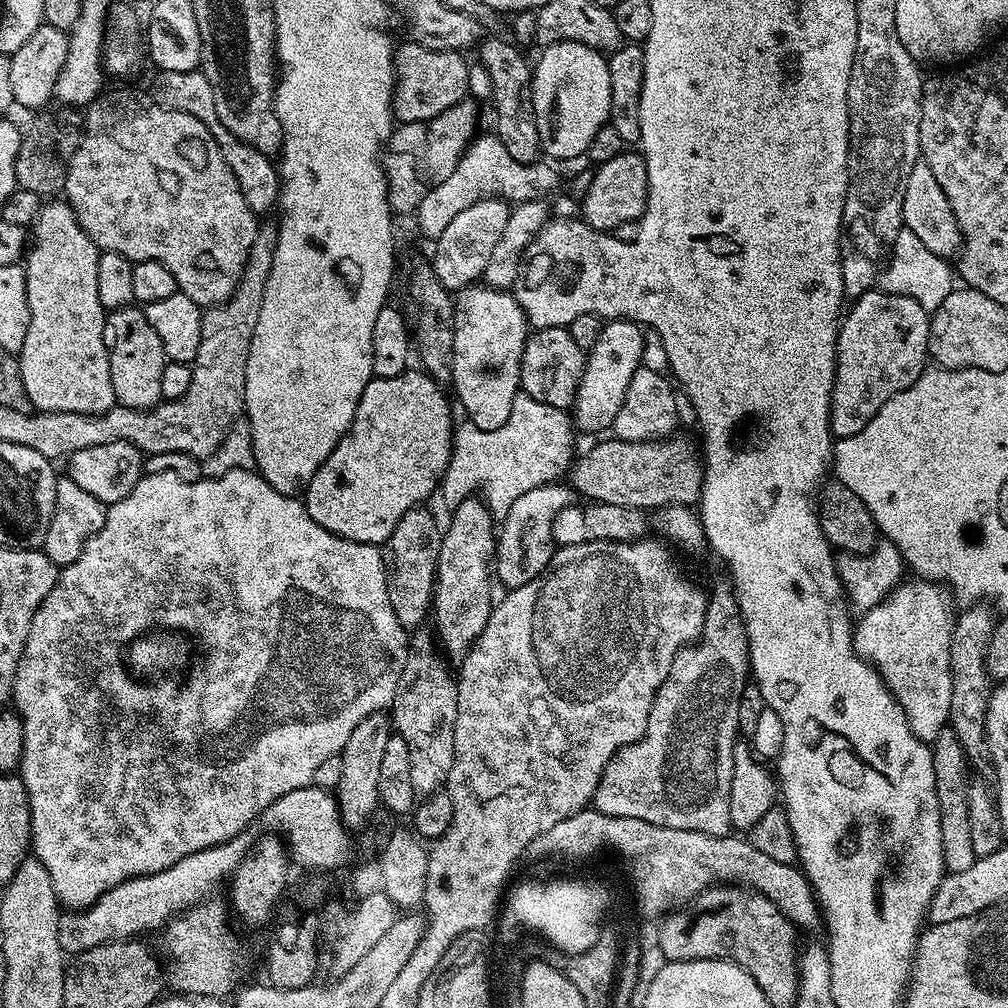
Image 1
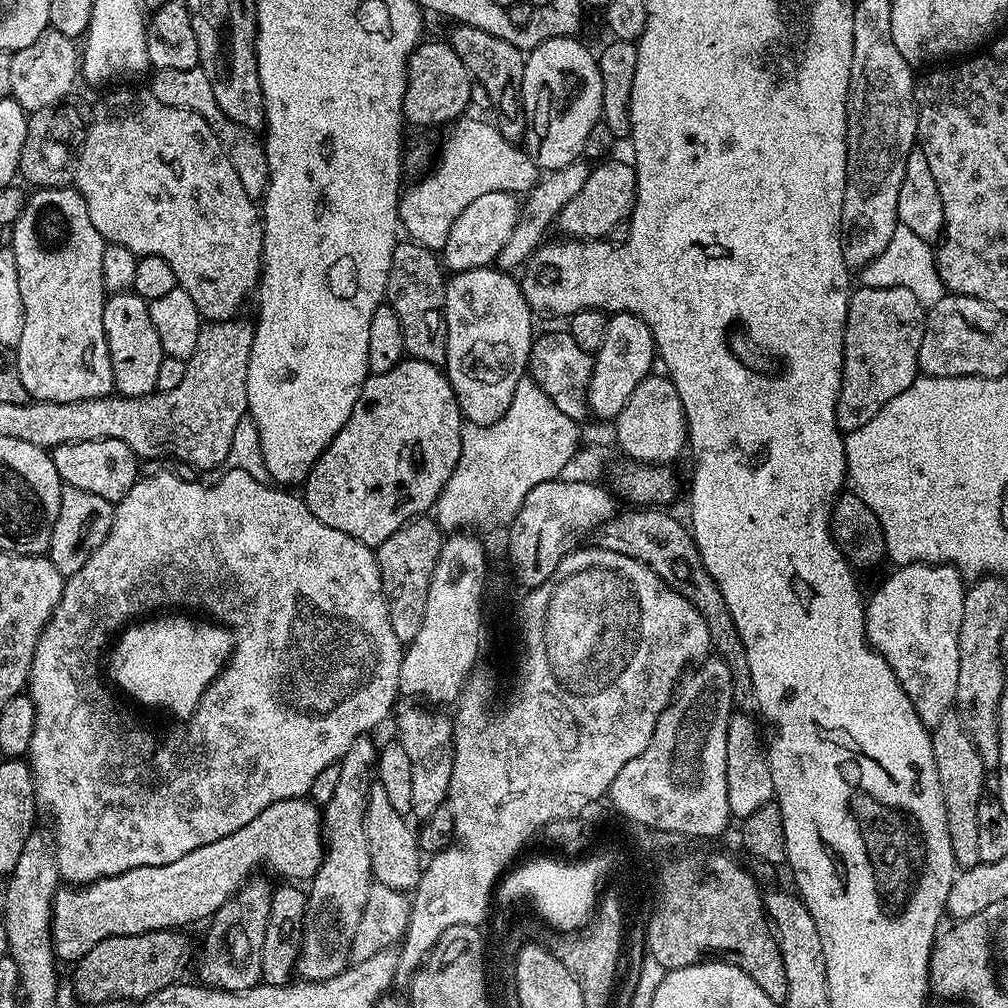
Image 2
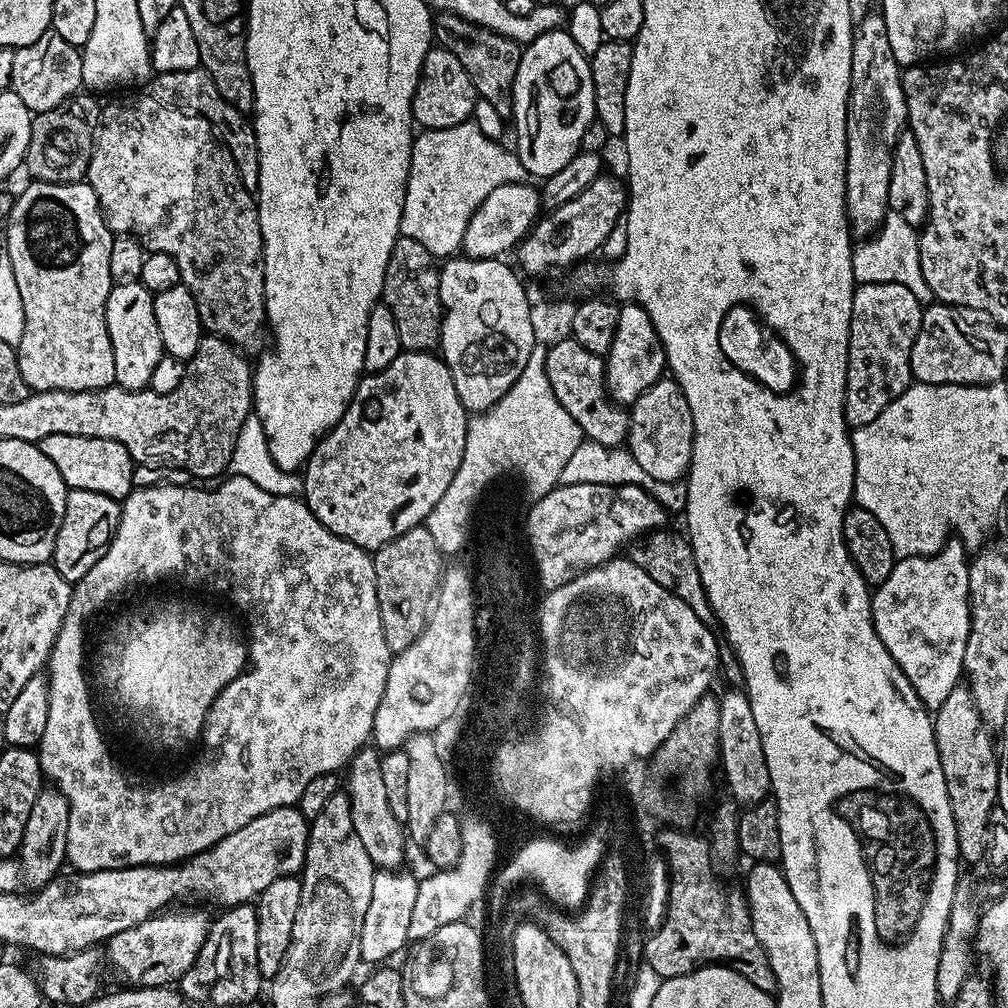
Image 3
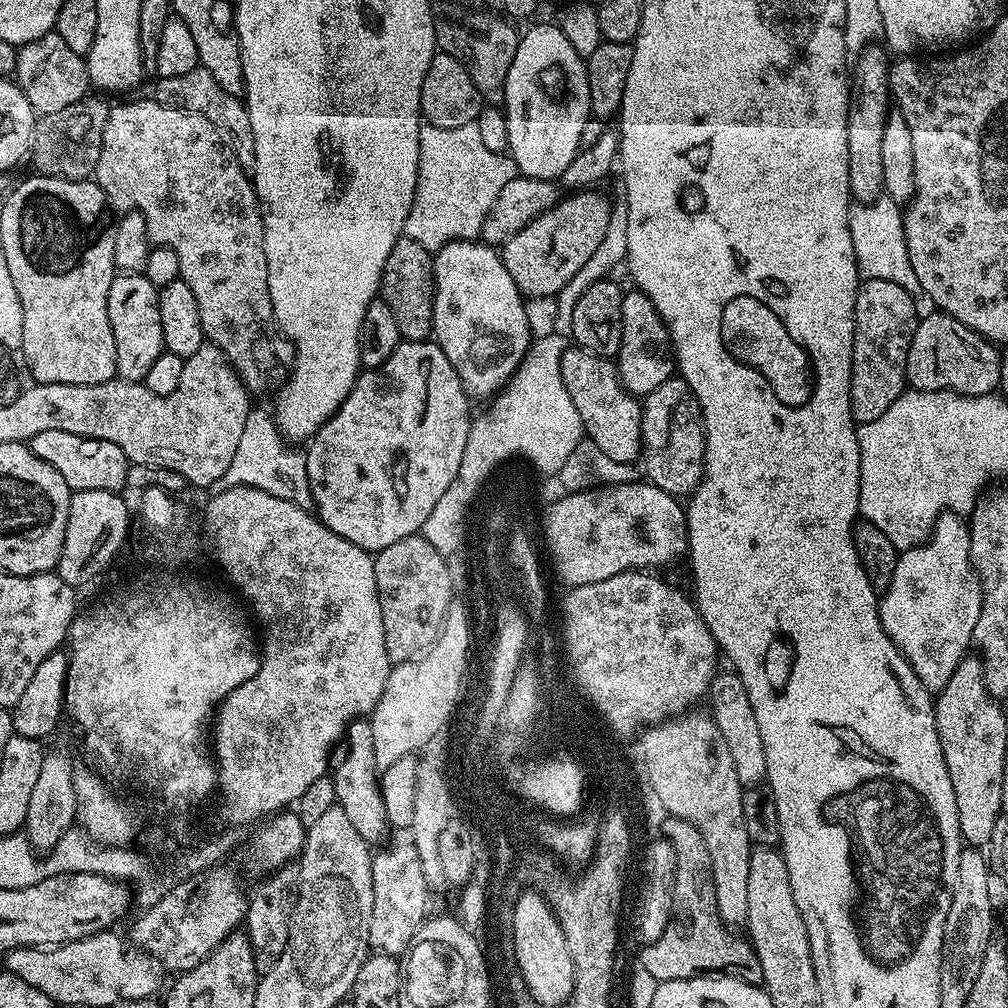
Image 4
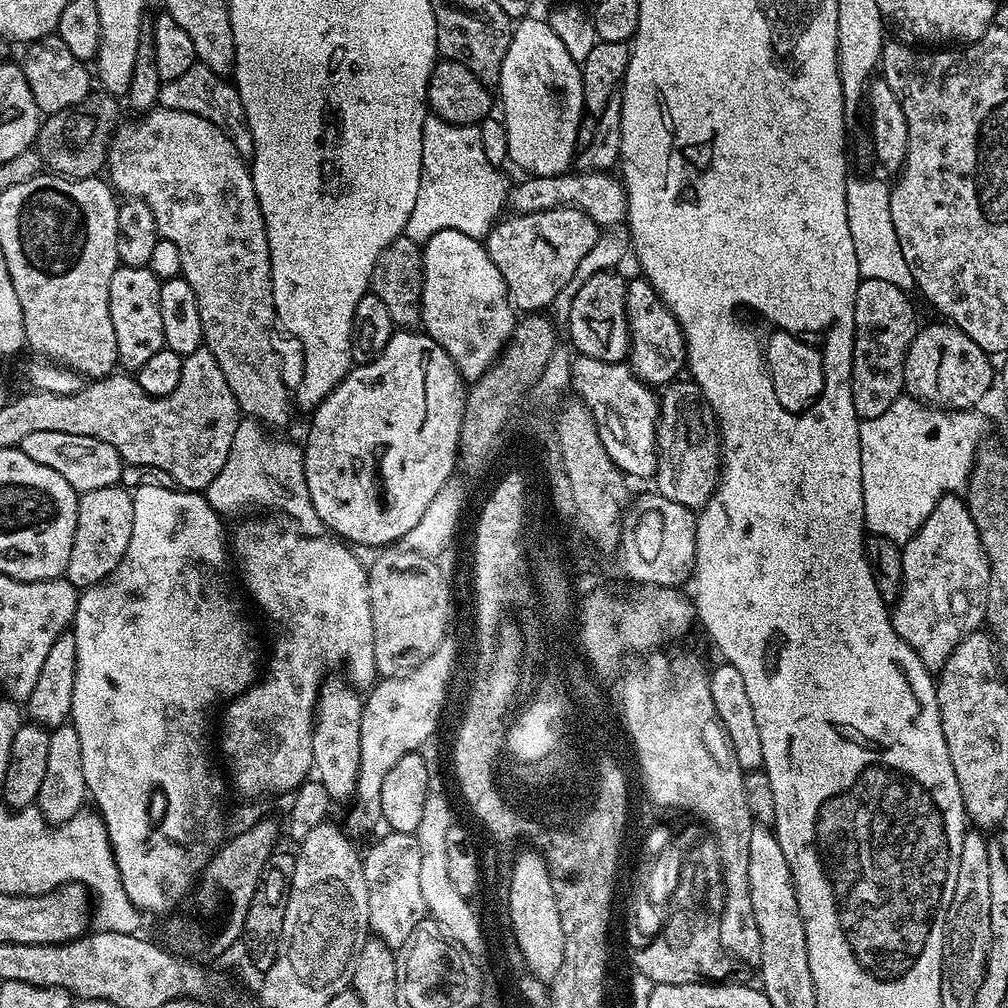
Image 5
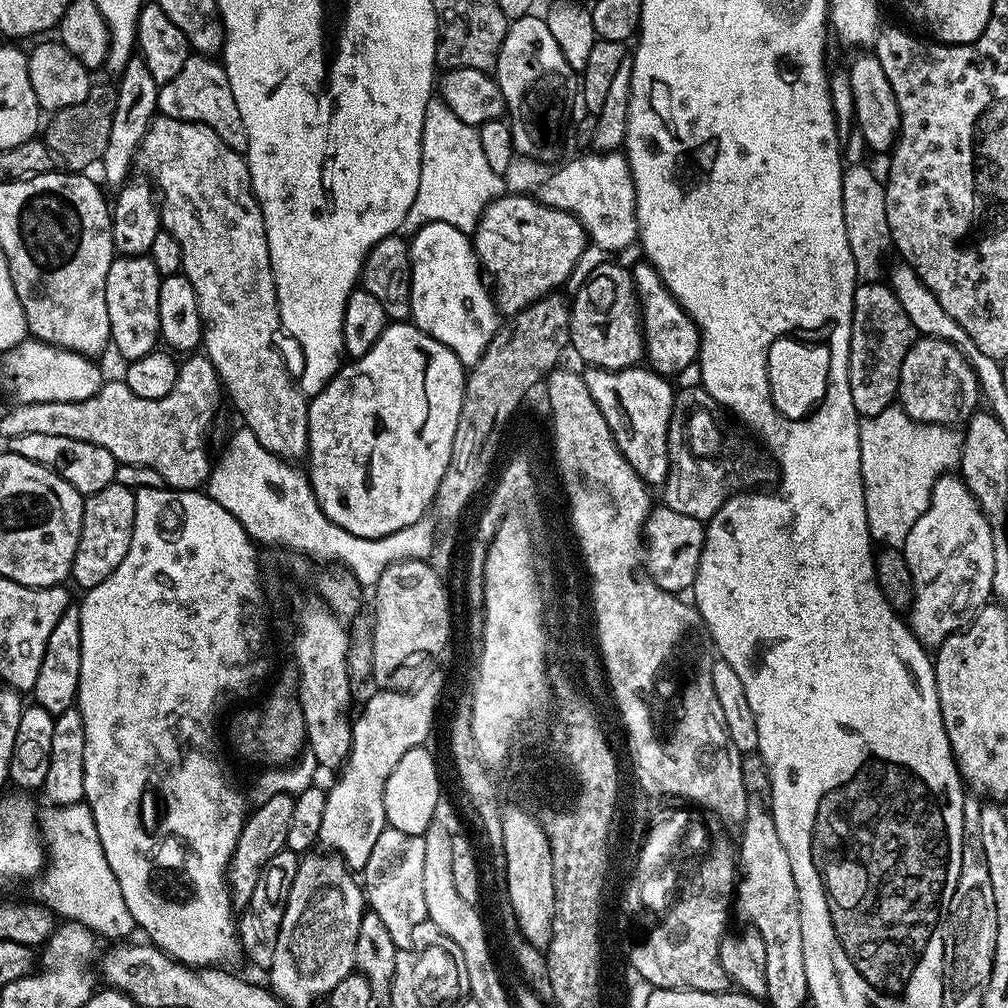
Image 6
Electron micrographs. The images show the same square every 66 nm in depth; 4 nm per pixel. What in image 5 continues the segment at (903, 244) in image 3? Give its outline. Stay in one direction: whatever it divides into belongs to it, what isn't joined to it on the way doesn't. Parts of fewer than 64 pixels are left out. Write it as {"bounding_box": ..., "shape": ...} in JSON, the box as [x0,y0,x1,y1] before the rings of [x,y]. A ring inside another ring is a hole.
{"bounding_box":[846,177,915,291],"shape":[[[849,177],[846,186],[846,218],[853,239],[861,277],[865,280],[881,279],[904,291],[911,291],[915,284],[909,266],[902,255],[898,236],[890,217],[889,183],[874,178]]]}

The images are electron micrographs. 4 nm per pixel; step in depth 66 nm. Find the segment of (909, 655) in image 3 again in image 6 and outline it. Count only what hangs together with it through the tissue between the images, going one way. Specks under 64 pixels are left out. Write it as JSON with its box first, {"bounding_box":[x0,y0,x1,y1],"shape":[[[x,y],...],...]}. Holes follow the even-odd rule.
{"bounding_box":[902,474,994,646],"shape":[[[956,474],[939,476],[934,482],[930,502],[924,513],[914,522],[906,542],[902,546],[906,566],[910,566],[912,579],[912,606],[906,620],[912,633],[925,646],[938,646],[950,634],[969,624],[979,608],[993,599],[992,583],[994,582],[994,540],[993,527],[984,517],[980,503],[970,494],[964,481]]]}

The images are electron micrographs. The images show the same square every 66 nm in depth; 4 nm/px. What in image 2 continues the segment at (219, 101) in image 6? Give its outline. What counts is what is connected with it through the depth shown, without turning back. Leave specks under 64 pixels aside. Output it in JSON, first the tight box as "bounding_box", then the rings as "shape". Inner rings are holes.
{"bounding_box":[150,66,268,201],"shape":[[[199,66],[190,70],[158,68],[151,73],[151,76],[150,91],[154,98],[158,98],[158,102],[162,102],[166,106],[190,110],[201,116],[210,125],[214,134],[220,139],[220,144],[230,158],[234,170],[238,170],[238,178],[246,189],[246,194],[250,194],[252,200],[259,201],[268,188],[268,163],[263,139],[253,129],[238,126],[238,122],[234,122],[230,118],[226,118],[226,114],[222,114],[222,110],[218,106],[218,98],[214,98],[214,90],[210,86],[210,78],[206,78],[206,74]]]}

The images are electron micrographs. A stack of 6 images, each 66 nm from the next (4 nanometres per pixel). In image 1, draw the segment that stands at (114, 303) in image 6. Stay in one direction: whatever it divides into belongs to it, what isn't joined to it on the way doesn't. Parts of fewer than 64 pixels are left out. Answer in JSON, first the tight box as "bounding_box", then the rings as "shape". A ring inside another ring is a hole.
{"bounding_box":[104,307,166,408],"shape":[[[143,307],[113,308],[104,317],[104,338],[108,341],[110,383],[122,408],[156,407],[162,400],[162,370],[166,357],[154,326],[146,322]]]}

